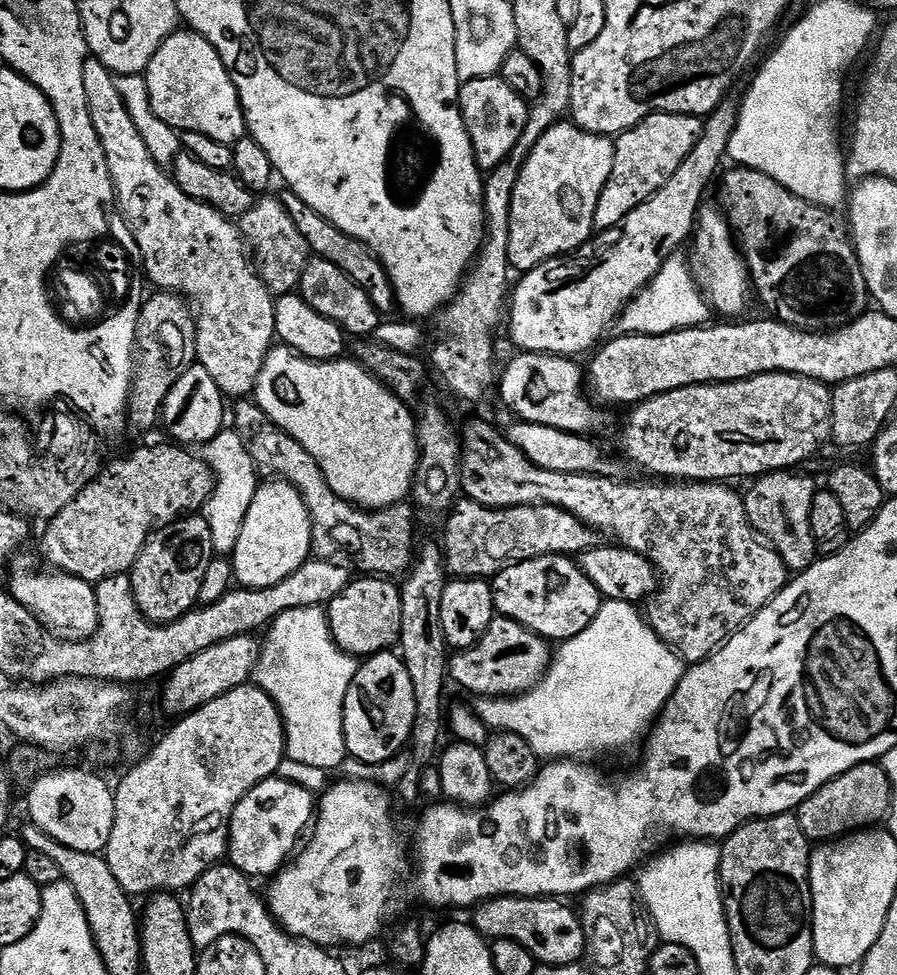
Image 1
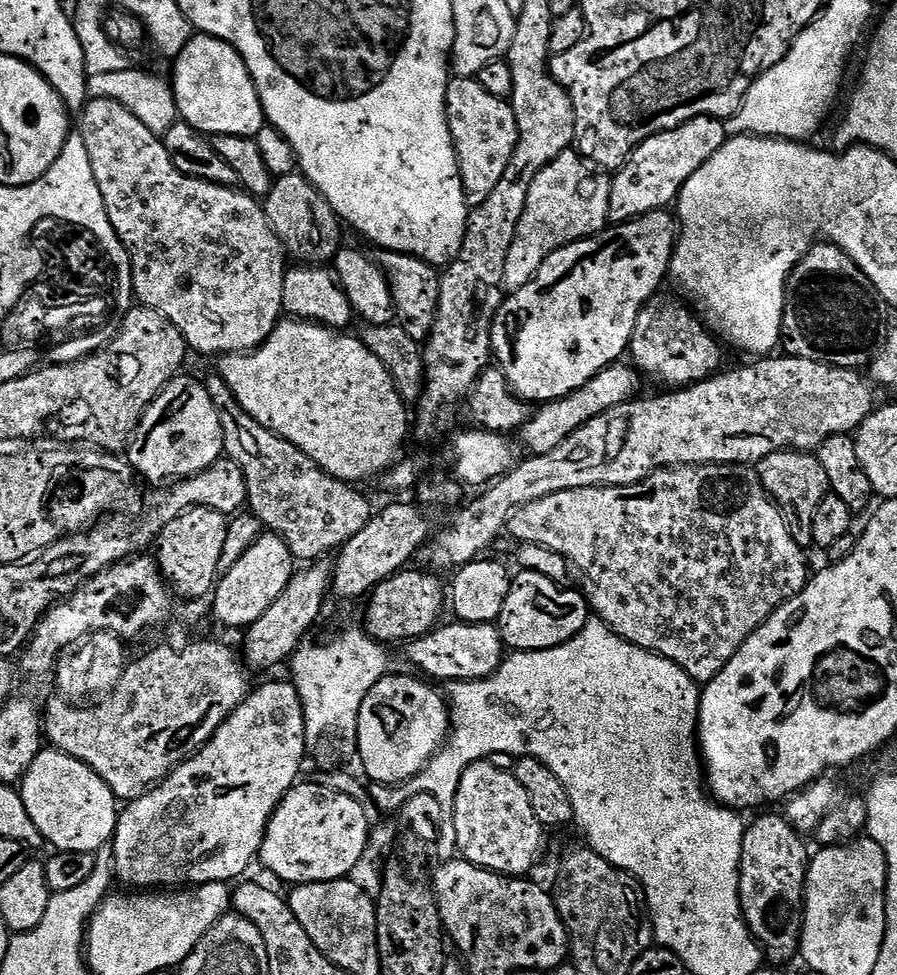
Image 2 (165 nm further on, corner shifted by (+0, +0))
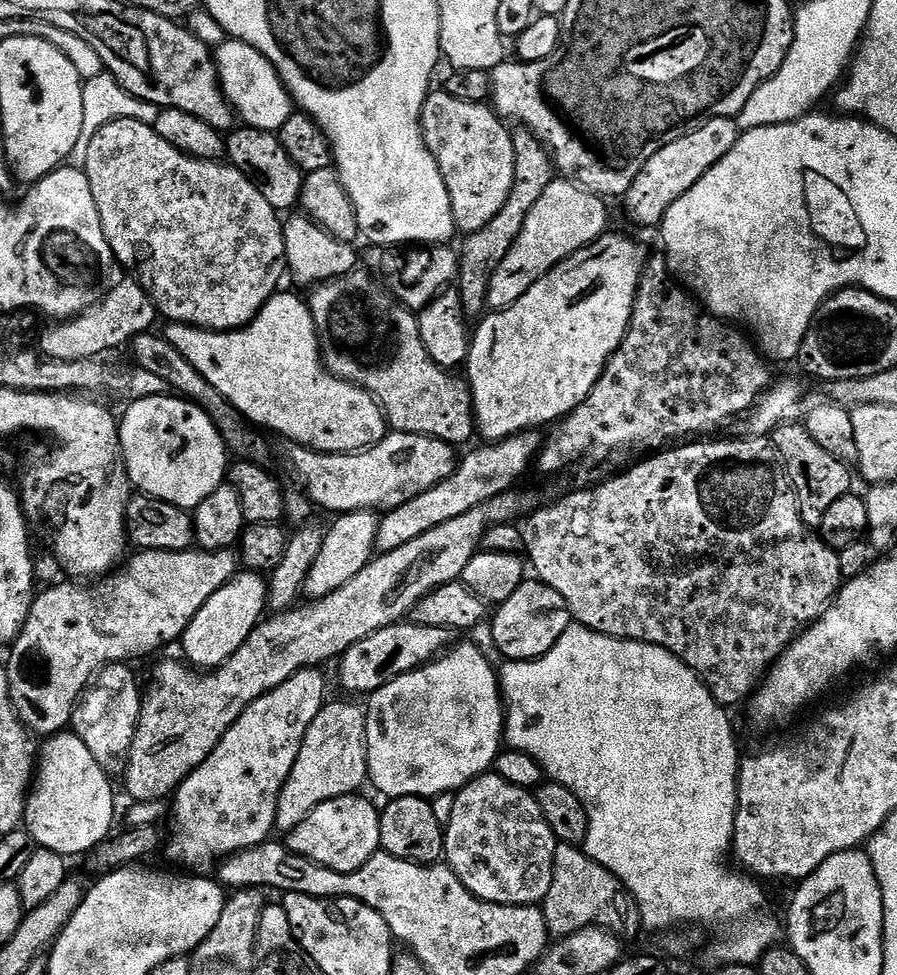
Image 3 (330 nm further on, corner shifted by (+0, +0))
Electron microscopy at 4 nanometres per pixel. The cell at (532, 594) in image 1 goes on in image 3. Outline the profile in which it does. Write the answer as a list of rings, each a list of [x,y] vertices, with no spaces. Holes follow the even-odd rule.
[[[535,578],[525,579],[524,584],[518,586],[518,590],[514,590],[506,602],[499,604],[495,612],[492,640],[505,661],[536,660],[545,656],[574,622],[566,606],[566,598],[562,598],[558,590],[550,590],[550,586]]]

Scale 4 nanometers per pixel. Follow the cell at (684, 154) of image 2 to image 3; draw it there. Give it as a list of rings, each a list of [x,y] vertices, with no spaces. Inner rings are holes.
[[[727,116],[705,119],[696,127],[688,130],[693,132],[685,131],[677,135],[674,142],[664,144],[662,150],[658,150],[658,154],[654,154],[654,158],[642,166],[638,178],[634,178],[630,190],[622,198],[622,204],[628,207],[629,214],[638,223],[659,226],[666,210],[670,210],[670,206],[674,206],[682,194],[689,192],[702,178],[702,174],[706,174],[706,170],[710,170],[718,161],[726,158],[730,150],[734,150],[736,139],[741,134],[737,121]],[[700,126],[701,128],[696,128]]]

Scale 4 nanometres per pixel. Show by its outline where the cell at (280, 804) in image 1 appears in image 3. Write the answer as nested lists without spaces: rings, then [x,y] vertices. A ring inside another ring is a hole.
[[[353,794],[322,802],[305,820],[298,822],[294,831],[287,833],[288,849],[335,872],[358,870],[375,852],[381,851],[377,805],[372,805],[362,797],[363,795]]]

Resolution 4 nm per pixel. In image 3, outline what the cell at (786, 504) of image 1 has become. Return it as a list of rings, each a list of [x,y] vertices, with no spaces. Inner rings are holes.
[[[793,422],[778,426],[770,433],[770,439],[772,447],[779,451],[782,467],[792,484],[792,489],[796,491],[796,505],[802,522],[808,528],[819,529],[826,510],[830,510],[833,502],[838,502],[838,498],[853,491],[853,469],[838,462],[838,458],[834,458],[832,454],[826,454],[826,450],[822,450],[822,446],[818,446],[818,442],[810,438],[803,423]]]

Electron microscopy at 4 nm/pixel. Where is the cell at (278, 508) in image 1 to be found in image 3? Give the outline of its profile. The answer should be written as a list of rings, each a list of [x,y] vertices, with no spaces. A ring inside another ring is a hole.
[[[241,571],[190,622],[182,637],[184,644],[183,659],[197,670],[215,670],[224,665],[250,638],[256,625],[260,623],[268,608],[268,585],[265,577],[259,572]]]

